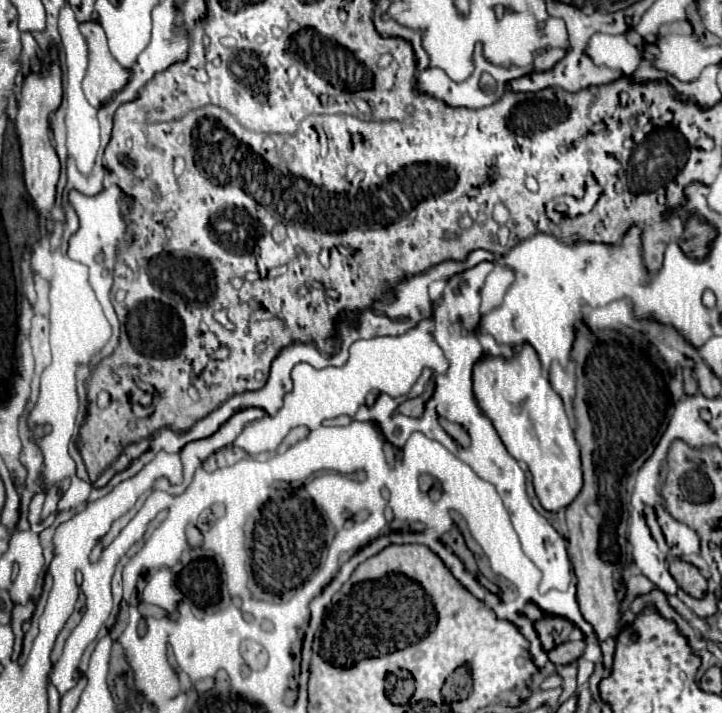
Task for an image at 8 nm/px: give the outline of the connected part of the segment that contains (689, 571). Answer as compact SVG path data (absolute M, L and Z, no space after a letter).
M674 559L670 563L670 573L672 577L676 579L676 583L692 597L696 599L702 599L704 593L706 593L706 579L700 575L700 571L690 565L690 563L684 563L680 559Z

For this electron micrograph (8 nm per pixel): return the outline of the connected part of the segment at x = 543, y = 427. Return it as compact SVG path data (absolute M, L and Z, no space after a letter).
M522 345L512 359L488 357L476 363L474 395L484 415L492 419L508 453L528 465L542 507L552 513L566 509L582 489L580 447L574 439L564 403L552 389L536 351L530 345Z

